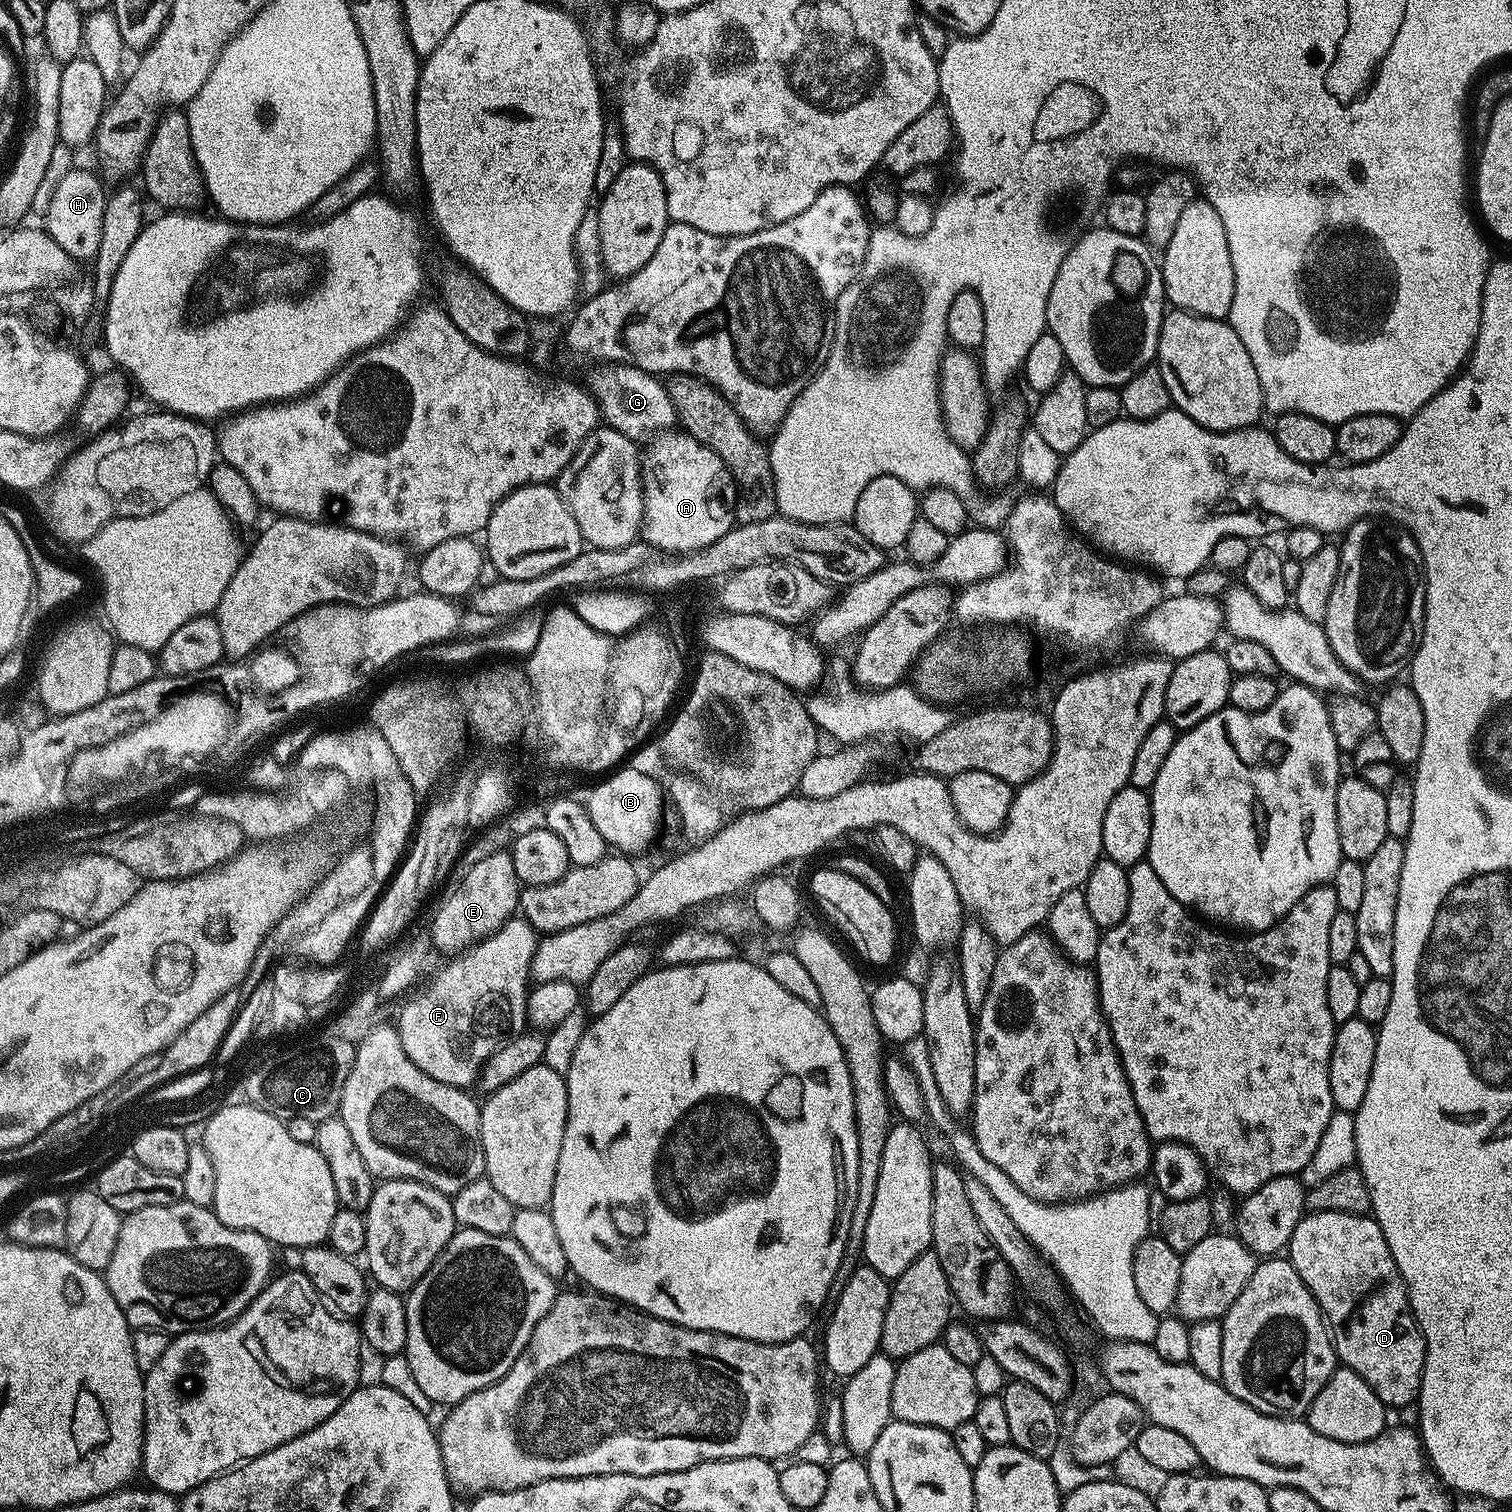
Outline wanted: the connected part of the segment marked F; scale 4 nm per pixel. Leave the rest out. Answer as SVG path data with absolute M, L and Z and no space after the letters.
M513 918L507 920L494 935L488 936L487 939L481 940L475 947L468 948L464 953L457 955L455 959L453 959L456 961L454 961L453 964L446 965L445 968L429 982L428 989L414 997L413 1000L401 1010L400 1017L394 1021L394 1027L397 1035L400 1036L402 1050L406 1052L406 1058L410 1058L410 1062L414 1062L414 1066L418 1066L418 1070L430 1074L430 1078L434 1078L438 1082L446 1082L455 1088L467 1089L469 1087L468 1083L470 1083L471 1080L473 1083L473 1081L477 1079L484 1063L487 1062L503 1044L507 1044L513 1036L517 1035L517 1033L523 1029L520 1027L525 1027L526 1013L528 1011L528 993L530 991L530 973L528 966L532 960L532 954L536 949L537 939L538 933L535 928L531 928L522 918Z

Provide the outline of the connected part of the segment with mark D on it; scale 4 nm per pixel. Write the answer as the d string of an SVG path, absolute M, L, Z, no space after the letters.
M1314 1212L1305 1214L1301 1216L1298 1226L1294 1226L1294 1234L1288 1240L1286 1259L1294 1266L1294 1270L1298 1270L1298 1278L1302 1278L1302 1282L1318 1302L1318 1306L1323 1312L1324 1319L1330 1329L1339 1363L1345 1368L1354 1370L1354 1374L1362 1377L1366 1382L1366 1386L1370 1386L1370 1390L1374 1390L1374 1394L1378 1394L1380 1401L1389 1409L1397 1410L1406 1406L1407 1403L1417 1403L1420 1399L1420 1383L1422 1382L1422 1370L1424 1369L1424 1336L1416 1325L1416 1316L1413 1314L1408 1301L1408 1288L1404 1285L1402 1274L1398 1274L1398 1266L1390 1254L1390 1246L1386 1246L1386 1238L1382 1234L1376 1219L1368 1214L1354 1212Z

